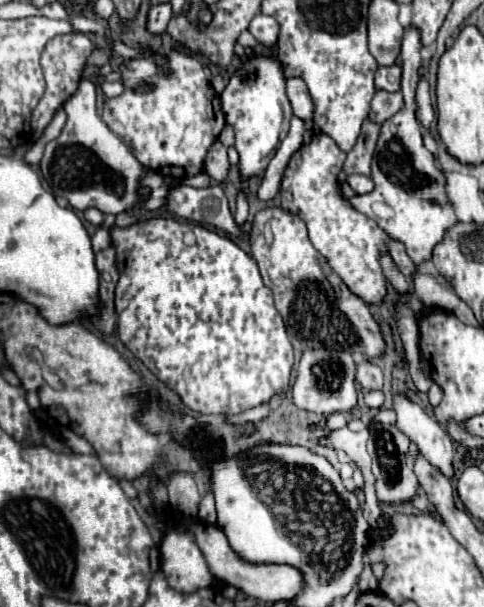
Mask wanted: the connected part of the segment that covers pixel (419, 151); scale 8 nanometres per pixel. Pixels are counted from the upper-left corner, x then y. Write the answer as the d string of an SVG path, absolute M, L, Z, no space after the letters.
M407 26L401 50L401 92L405 96L405 106L381 126L381 136L371 164L371 178L375 182L375 190L363 196L353 196L349 200L359 212L375 220L393 238L401 240L415 266L431 260L435 244L439 244L445 232L459 222L453 204L445 192L445 174L435 166L433 154L423 146L421 126L415 120L415 88L419 82L419 66L421 32L415 26Z

